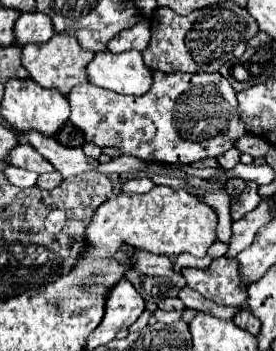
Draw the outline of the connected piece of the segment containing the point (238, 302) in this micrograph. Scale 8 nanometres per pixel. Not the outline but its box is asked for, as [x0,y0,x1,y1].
[181,257,249,307]

